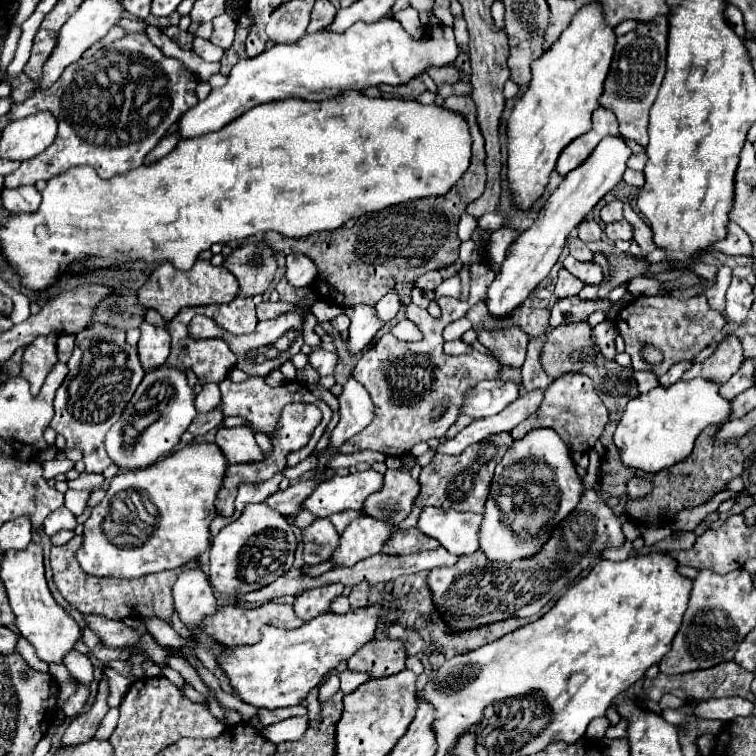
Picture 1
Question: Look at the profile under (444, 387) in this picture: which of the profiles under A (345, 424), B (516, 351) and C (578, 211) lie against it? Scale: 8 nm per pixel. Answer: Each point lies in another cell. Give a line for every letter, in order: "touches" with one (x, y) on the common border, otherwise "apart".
A: touches (372, 407)
B: touches (500, 364)
C: touches (489, 286)

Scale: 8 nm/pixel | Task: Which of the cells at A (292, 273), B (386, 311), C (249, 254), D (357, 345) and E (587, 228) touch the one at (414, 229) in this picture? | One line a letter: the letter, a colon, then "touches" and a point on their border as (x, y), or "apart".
A: touches (308, 259)
B: touches (387, 293)
C: touches (268, 245)
D: touches (358, 304)
E: apart

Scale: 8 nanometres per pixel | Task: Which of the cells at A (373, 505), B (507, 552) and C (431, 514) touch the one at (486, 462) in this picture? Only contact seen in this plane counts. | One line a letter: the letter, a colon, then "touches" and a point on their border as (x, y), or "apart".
A: touches (418, 492)
B: touches (484, 505)
C: touches (452, 509)

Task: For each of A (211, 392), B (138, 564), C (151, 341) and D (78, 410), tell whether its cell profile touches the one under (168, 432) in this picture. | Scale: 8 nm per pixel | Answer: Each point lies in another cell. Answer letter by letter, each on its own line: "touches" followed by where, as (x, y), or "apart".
A: touches (194, 404)
B: touches (149, 465)
C: touches (154, 368)
D: touches (117, 421)

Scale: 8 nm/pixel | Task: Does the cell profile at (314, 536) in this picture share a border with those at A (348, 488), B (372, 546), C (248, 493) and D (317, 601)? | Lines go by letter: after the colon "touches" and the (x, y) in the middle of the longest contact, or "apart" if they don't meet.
A: touches (321, 517)
B: touches (335, 547)
C: apart
D: apart

